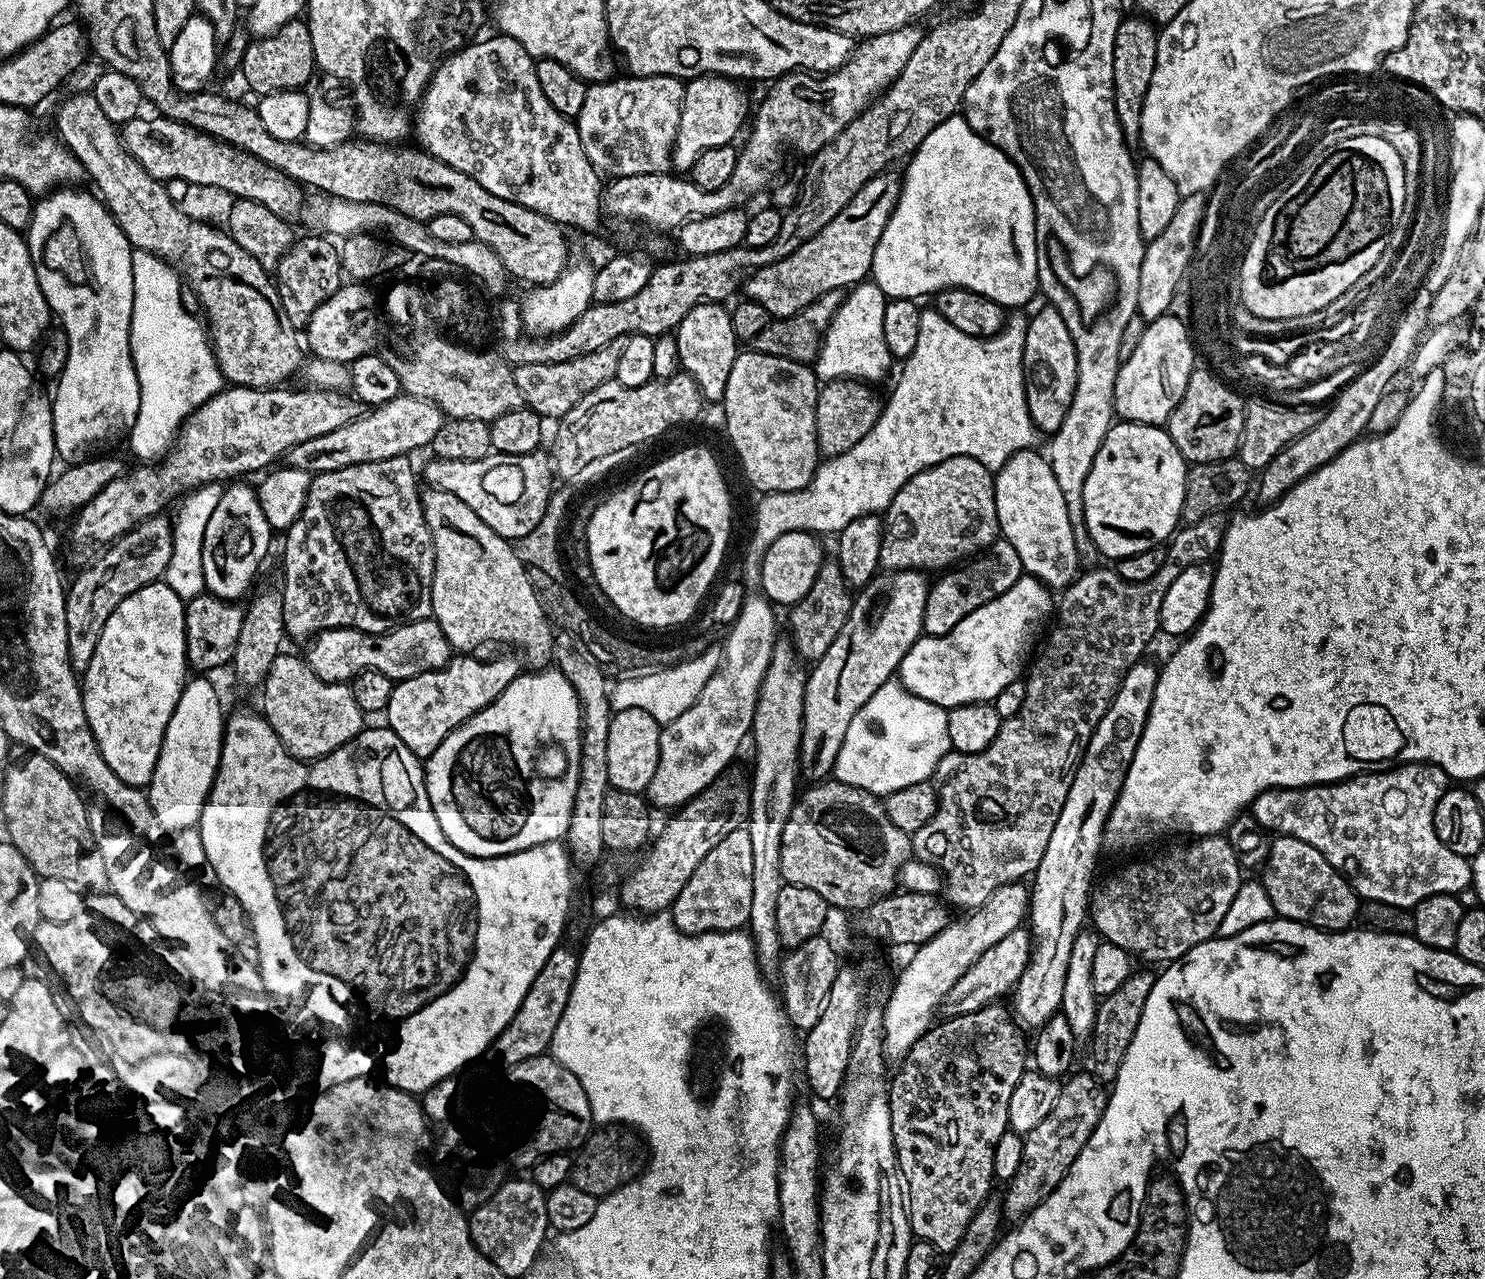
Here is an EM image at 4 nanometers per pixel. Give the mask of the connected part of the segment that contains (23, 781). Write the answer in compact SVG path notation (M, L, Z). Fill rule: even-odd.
M28 754L25 757L25 760L20 760L17 764L9 763L8 773L4 776L2 800L4 802L4 824L8 827L7 839L19 850L22 858L26 858L28 865L36 871L37 877L45 880L58 878L62 882L75 884L77 888L87 890L89 893L103 893L108 888L106 862L102 862L102 854L98 854L98 846L90 830L89 805L84 804L83 798L76 793L77 785L72 777L58 770L54 762L35 754Z

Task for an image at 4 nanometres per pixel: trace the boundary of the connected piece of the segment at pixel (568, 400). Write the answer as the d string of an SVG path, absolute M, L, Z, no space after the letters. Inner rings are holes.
M627 336L614 338L610 346L602 346L602 350L594 350L594 354L586 354L582 358L574 358L570 362L554 362L553 364L518 364L512 369L514 382L518 390L522 390L525 405L533 408L541 418L552 422L559 421L566 415L590 390L598 390L608 380L616 379L618 357L628 341ZM549 416L549 417L548 417Z

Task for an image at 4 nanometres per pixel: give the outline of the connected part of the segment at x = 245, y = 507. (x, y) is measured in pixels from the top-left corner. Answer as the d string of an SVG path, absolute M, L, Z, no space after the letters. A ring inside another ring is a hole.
M244 482L233 483L228 486L233 488L225 487L221 491L218 506L214 506L210 522L206 522L202 542L202 574L205 589L213 596L233 602L239 601L239 596L249 595L248 587L251 586L274 536L274 530L266 514L262 514L257 489L253 485L251 488L248 484L240 483Z

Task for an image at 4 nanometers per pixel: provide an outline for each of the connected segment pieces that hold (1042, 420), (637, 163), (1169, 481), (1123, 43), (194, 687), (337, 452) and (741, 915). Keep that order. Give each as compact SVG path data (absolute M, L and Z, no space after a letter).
M1051 306L1043 307L1031 313L1028 321L1024 347L1024 389L1026 406L1034 426L1041 433L1051 434L1060 429L1066 418L1066 410L1070 410L1076 389L1078 362L1074 338L1070 330L1066 330L1062 314L1058 314L1058 310Z
M624 74L624 77L602 80L588 84L586 90L586 102L582 102L582 110L574 117L574 123L578 134L582 138L582 150L586 150L586 158L595 166L597 172L604 178L618 176L637 176L638 174L654 174L655 172L668 172L672 162L672 147L674 138L678 134L678 122L682 118L682 102L684 101L685 81L679 76L633 76Z
M1113 423L1112 429L1102 438L1098 454L1094 454L1094 466L1086 474L1084 487L1084 521L1086 530L1097 553L1109 556L1112 562L1150 550L1155 544L1164 544L1177 531L1181 523L1182 498L1186 494L1186 478L1189 465L1183 454L1174 446L1170 434L1154 424Z
M1125 15L1114 38L1114 110L1118 114L1124 141L1129 146L1140 144L1140 119L1146 102L1146 90L1150 90L1150 78L1154 78L1154 66L1158 58L1158 28L1143 15Z
M192 678L185 683L178 706L162 738L162 750L154 766L152 781L146 786L148 801L165 833L185 832L199 825L200 815L212 789L220 765L224 741L225 713L220 713L216 688L208 678Z
M401 394L390 402L365 411L346 426L338 426L338 430L330 430L330 434L309 438L307 442L294 446L287 454L286 464L287 467L315 474L342 470L351 464L382 462L386 458L408 456L415 448L427 449L431 445L434 434L442 430L445 419L443 410L434 402L426 398Z
M741 826L702 862L698 862L698 870L690 874L690 882L682 886L682 894L678 894L672 903L670 915L676 921L678 930L688 936L697 936L703 932L734 932L743 929L750 918L750 898L754 895L754 854L750 851L750 834L747 827Z

